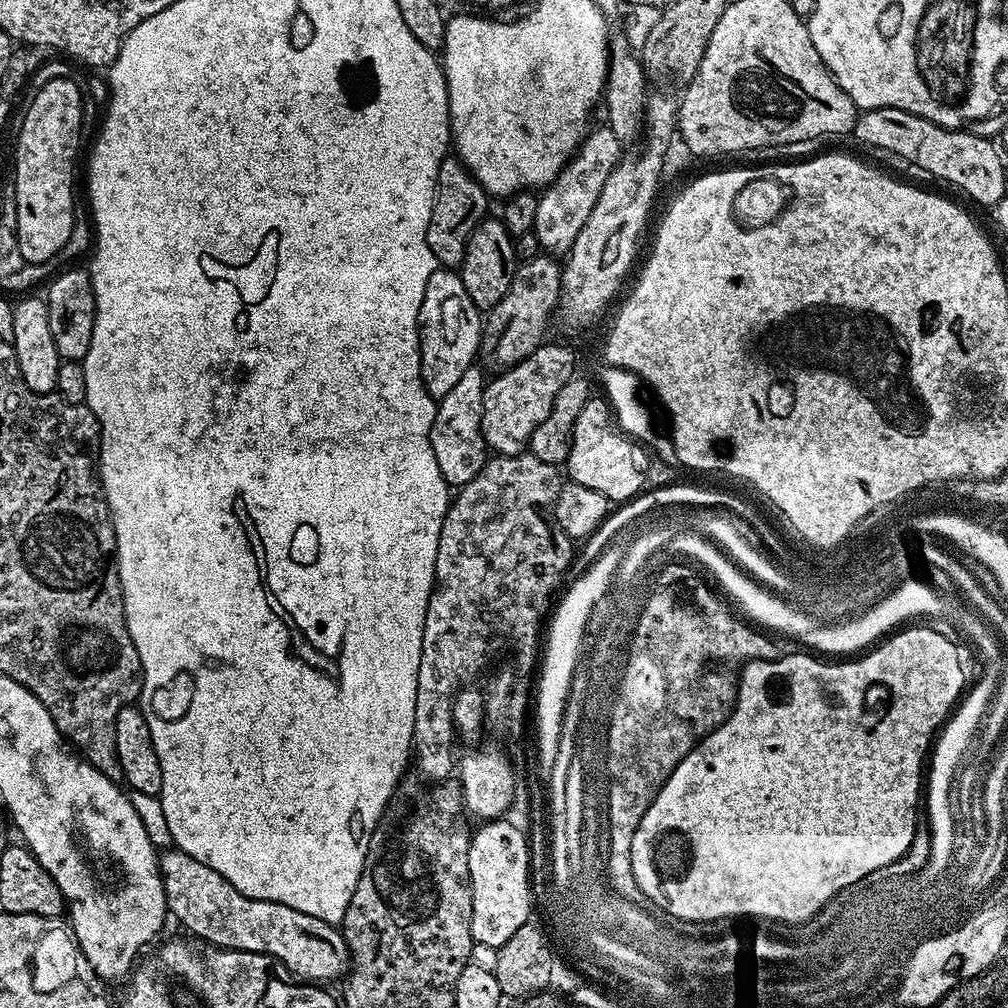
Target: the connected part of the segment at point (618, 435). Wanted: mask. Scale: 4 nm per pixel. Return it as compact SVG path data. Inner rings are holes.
M593 398L582 406L582 414L578 414L578 422L574 422L572 445L566 465L571 483L590 486L590 490L598 490L610 502L628 502L641 491L640 483L644 476L636 465L636 456L632 453L633 441L629 439L617 423L613 408L604 398Z

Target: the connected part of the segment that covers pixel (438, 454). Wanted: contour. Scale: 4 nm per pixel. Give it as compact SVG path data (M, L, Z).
M473 366L462 374L454 390L446 394L436 405L434 426L430 430L434 458L438 458L438 470L450 486L462 486L480 473L486 463L486 445L482 430L482 410L484 409L484 389L486 375L480 366Z

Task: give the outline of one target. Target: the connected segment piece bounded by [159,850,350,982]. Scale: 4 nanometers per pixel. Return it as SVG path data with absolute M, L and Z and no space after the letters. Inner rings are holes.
M164 850L159 853L159 858L160 877L171 919L176 919L186 931L193 932L188 934L197 941L217 949L265 952L273 961L280 963L281 960L296 975L293 977L304 982L336 980L340 975L341 979L349 971L348 947L339 927L310 918L310 914L302 914L302 910L294 910L285 904L244 896L230 886L218 870L202 866L198 858L190 858L185 852Z

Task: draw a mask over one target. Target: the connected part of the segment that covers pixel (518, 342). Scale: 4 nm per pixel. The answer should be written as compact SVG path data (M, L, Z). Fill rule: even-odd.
M541 254L532 260L525 260L511 273L512 281L502 298L490 310L489 318L482 328L482 356L492 364L497 364L497 369L511 368L512 365L522 362L541 344L545 343L544 331L548 328L548 319L553 319L560 302L560 273L561 265L551 255Z

